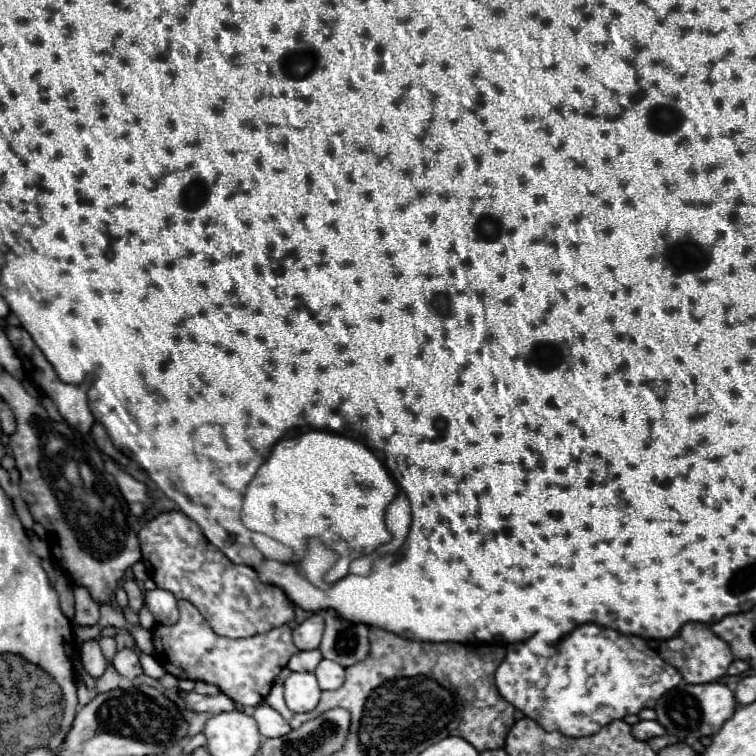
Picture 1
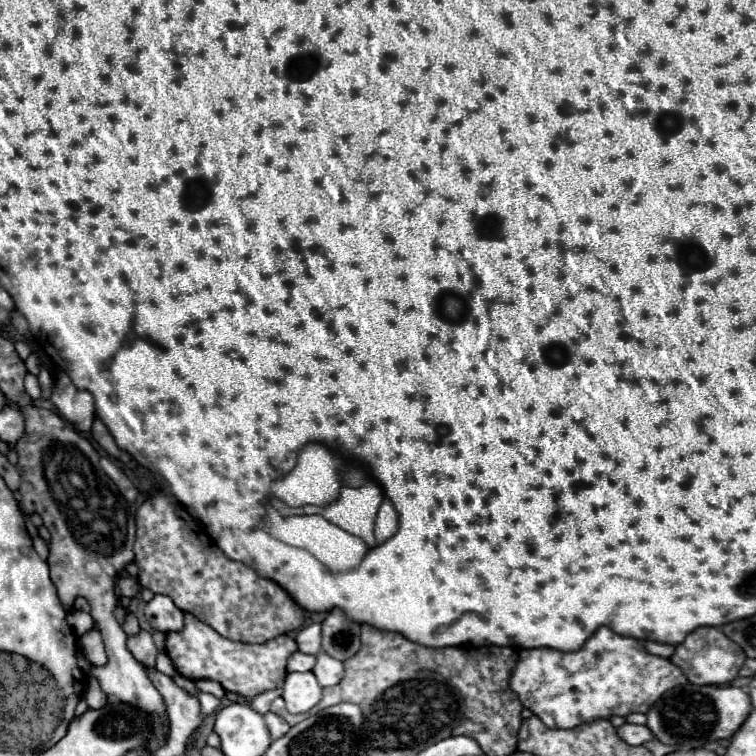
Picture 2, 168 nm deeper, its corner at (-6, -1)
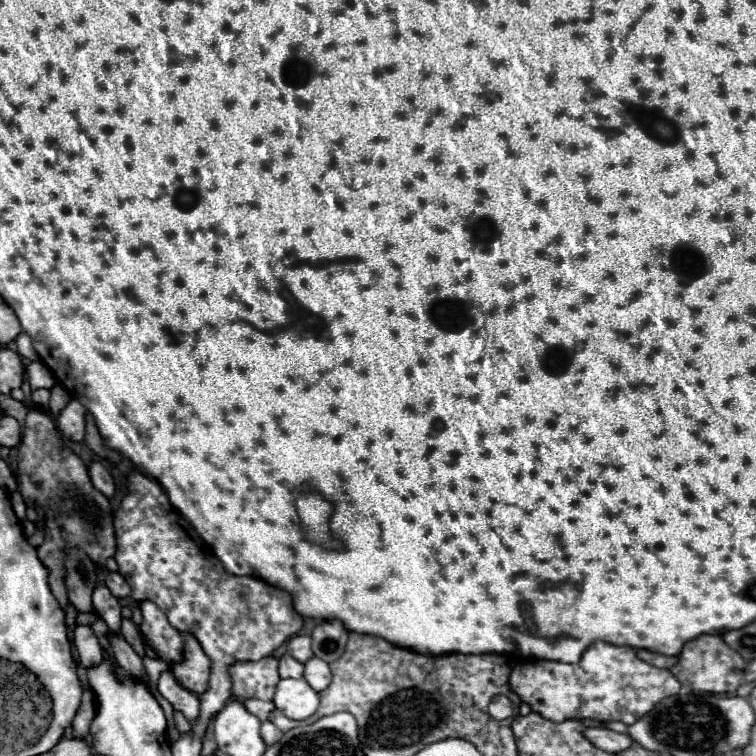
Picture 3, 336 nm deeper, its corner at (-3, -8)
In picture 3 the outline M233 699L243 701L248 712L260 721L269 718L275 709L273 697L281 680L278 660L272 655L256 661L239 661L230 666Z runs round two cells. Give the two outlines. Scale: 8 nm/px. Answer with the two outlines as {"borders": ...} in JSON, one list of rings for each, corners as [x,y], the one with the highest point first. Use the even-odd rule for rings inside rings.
{"borders":[[[[272,655],[256,661],[239,661],[230,666],[233,699],[246,701],[250,698],[273,701],[276,686],[281,680],[278,660]]],[[[250,698],[243,701],[244,707],[248,712],[257,716],[260,721],[265,721],[269,718],[270,712],[275,709],[273,701],[257,700],[256,698]]]]}

